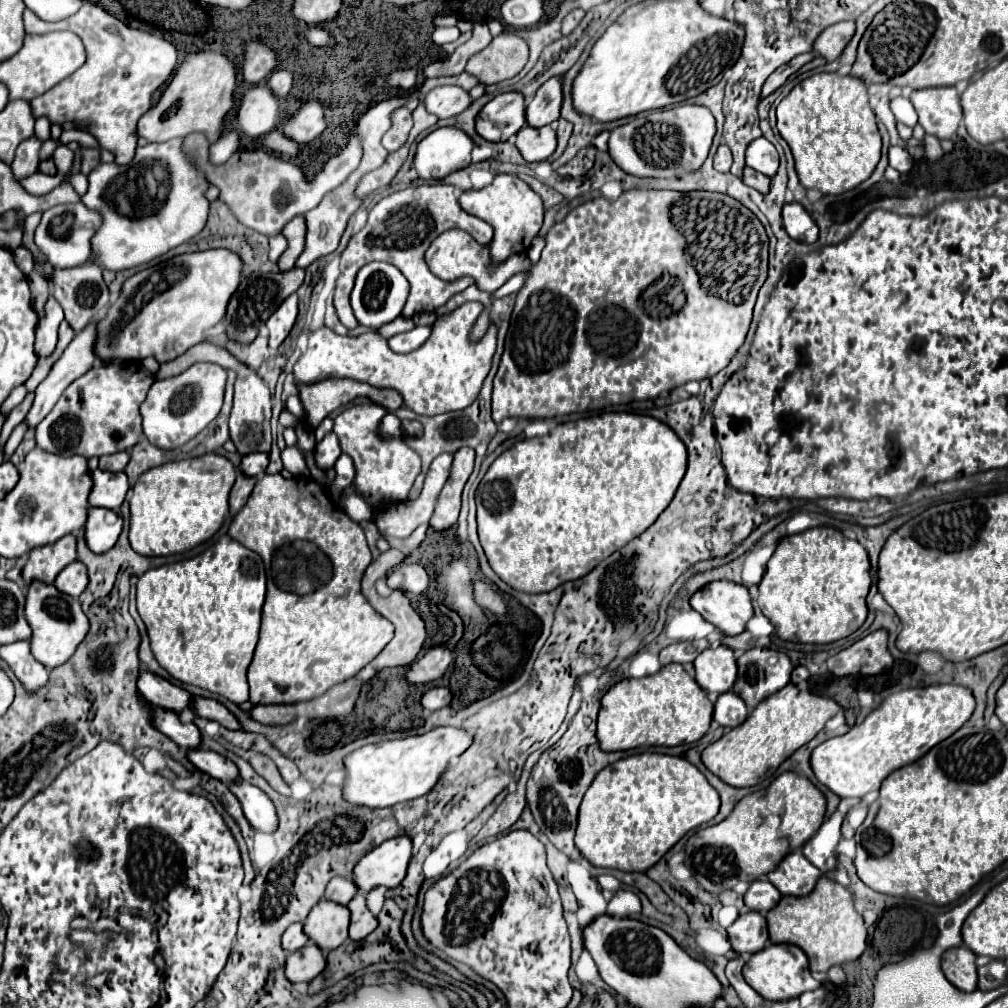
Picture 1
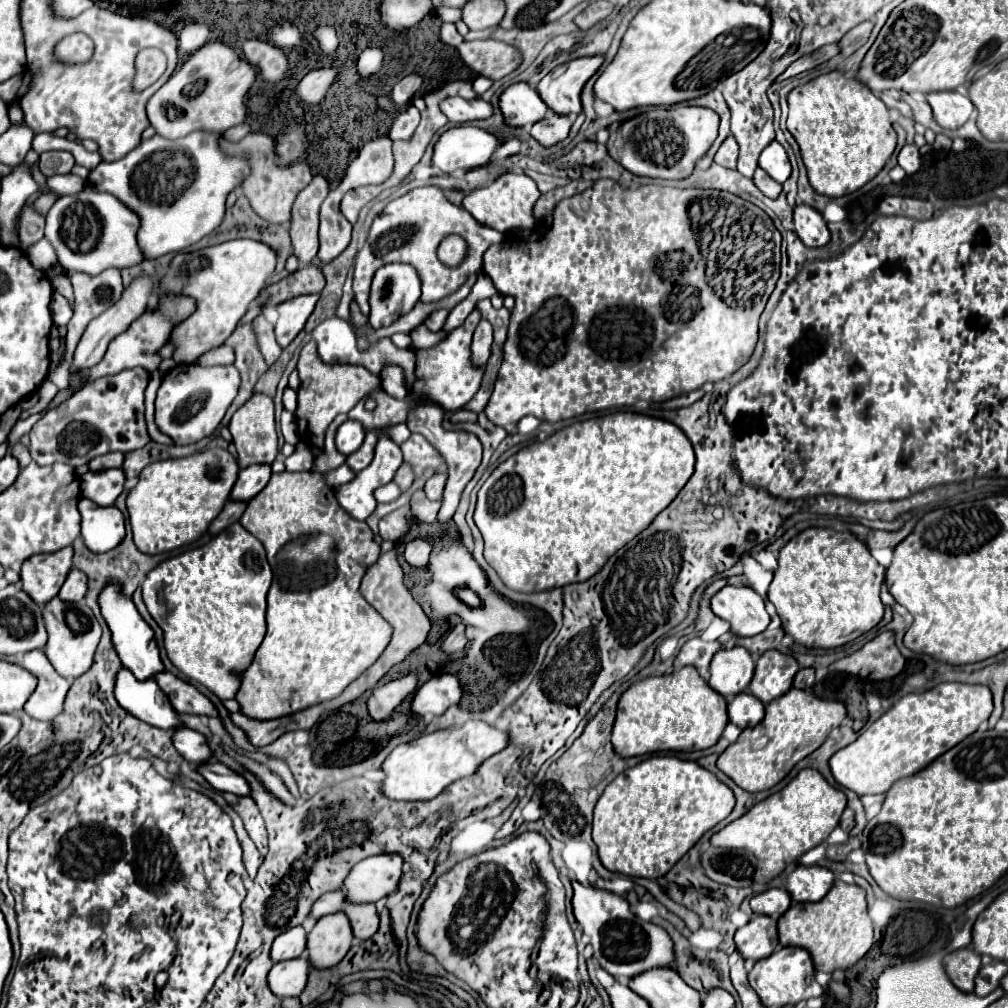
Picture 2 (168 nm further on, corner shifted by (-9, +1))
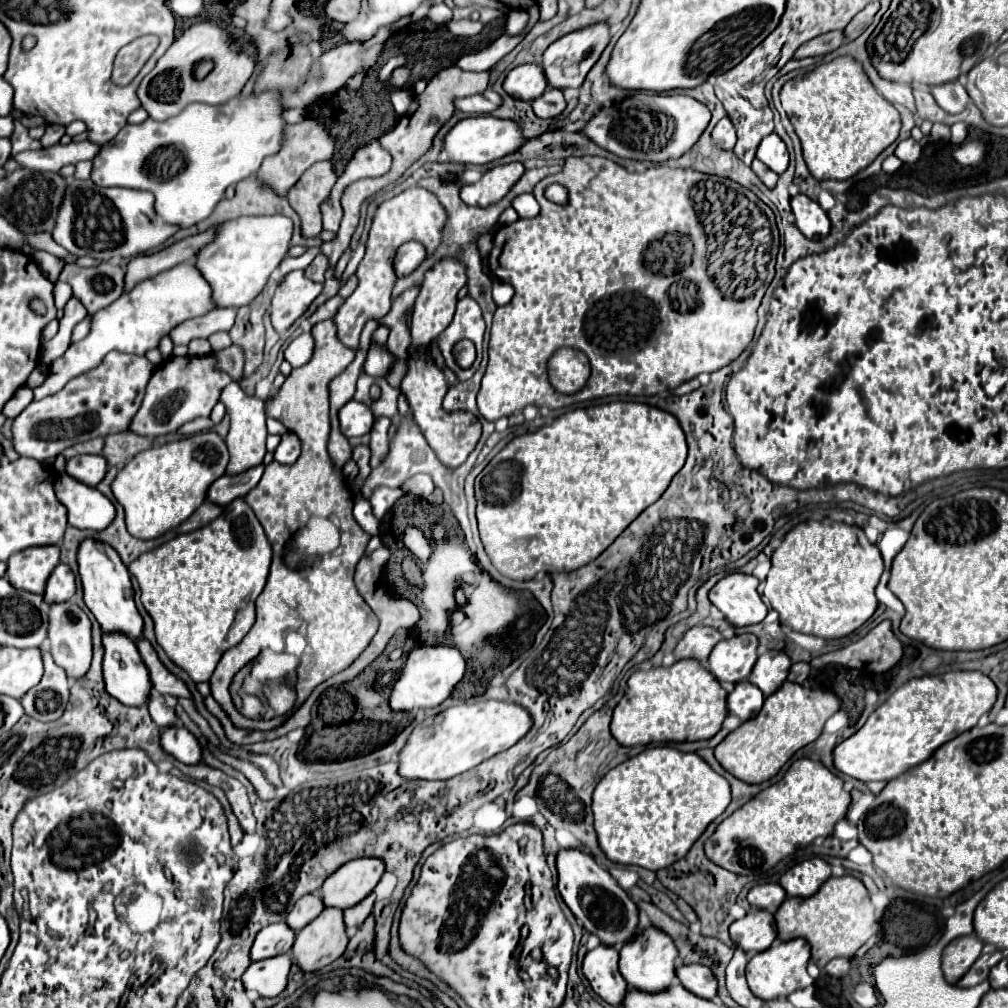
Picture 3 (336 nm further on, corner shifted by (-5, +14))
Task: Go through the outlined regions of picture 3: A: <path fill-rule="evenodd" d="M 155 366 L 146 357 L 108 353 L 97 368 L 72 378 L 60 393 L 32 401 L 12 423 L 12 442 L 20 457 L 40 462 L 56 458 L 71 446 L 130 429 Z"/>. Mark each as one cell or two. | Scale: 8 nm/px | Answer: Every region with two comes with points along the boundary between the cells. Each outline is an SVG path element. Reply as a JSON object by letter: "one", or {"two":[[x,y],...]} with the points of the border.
{"A":"one"}

